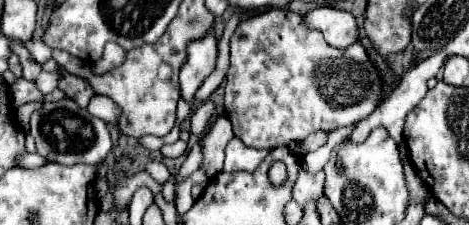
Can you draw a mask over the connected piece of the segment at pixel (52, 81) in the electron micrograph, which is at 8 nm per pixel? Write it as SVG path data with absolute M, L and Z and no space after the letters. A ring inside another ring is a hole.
M43 71L35 83L37 83L39 91L43 91L43 93L51 93L51 91L59 85L59 71L53 71L53 73Z

